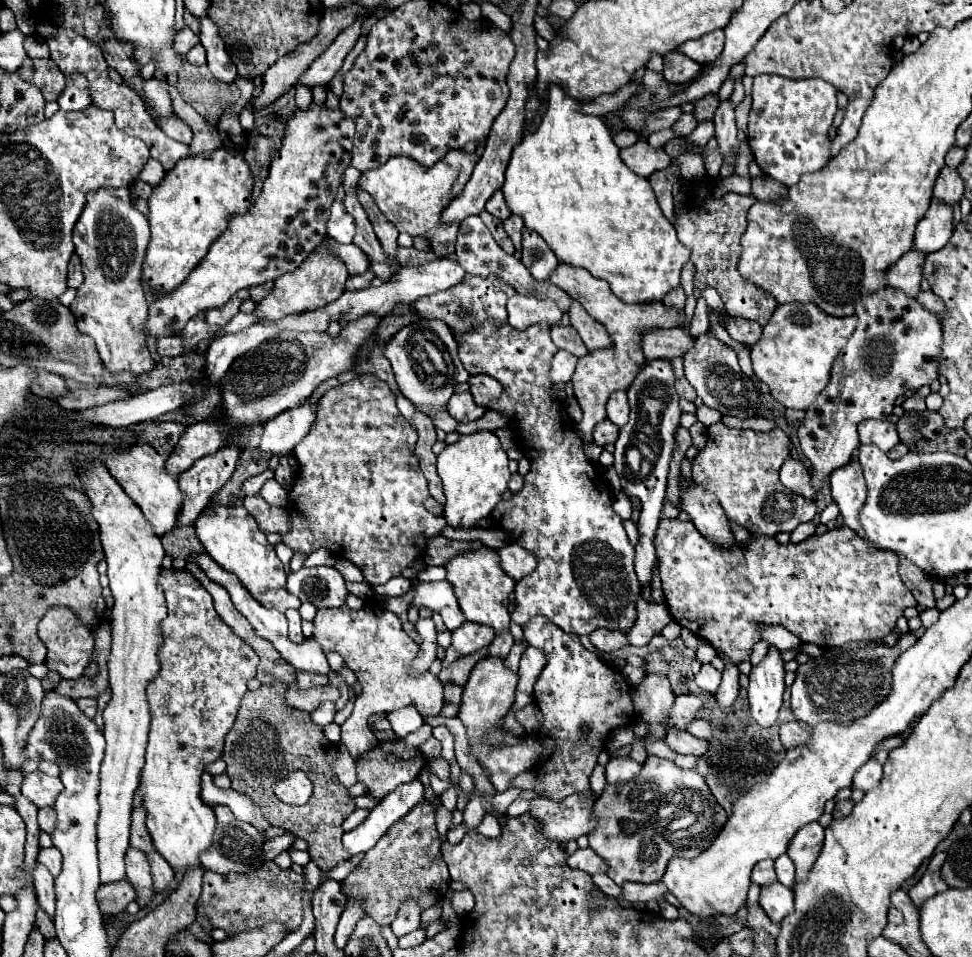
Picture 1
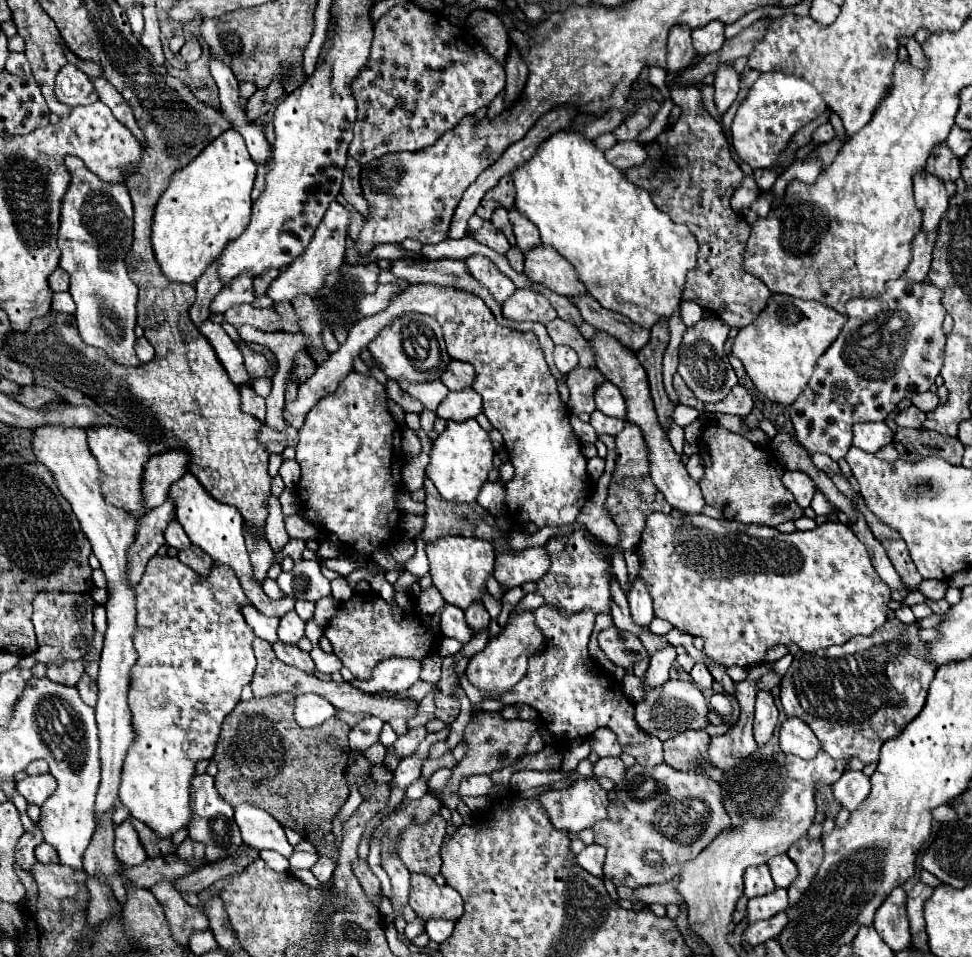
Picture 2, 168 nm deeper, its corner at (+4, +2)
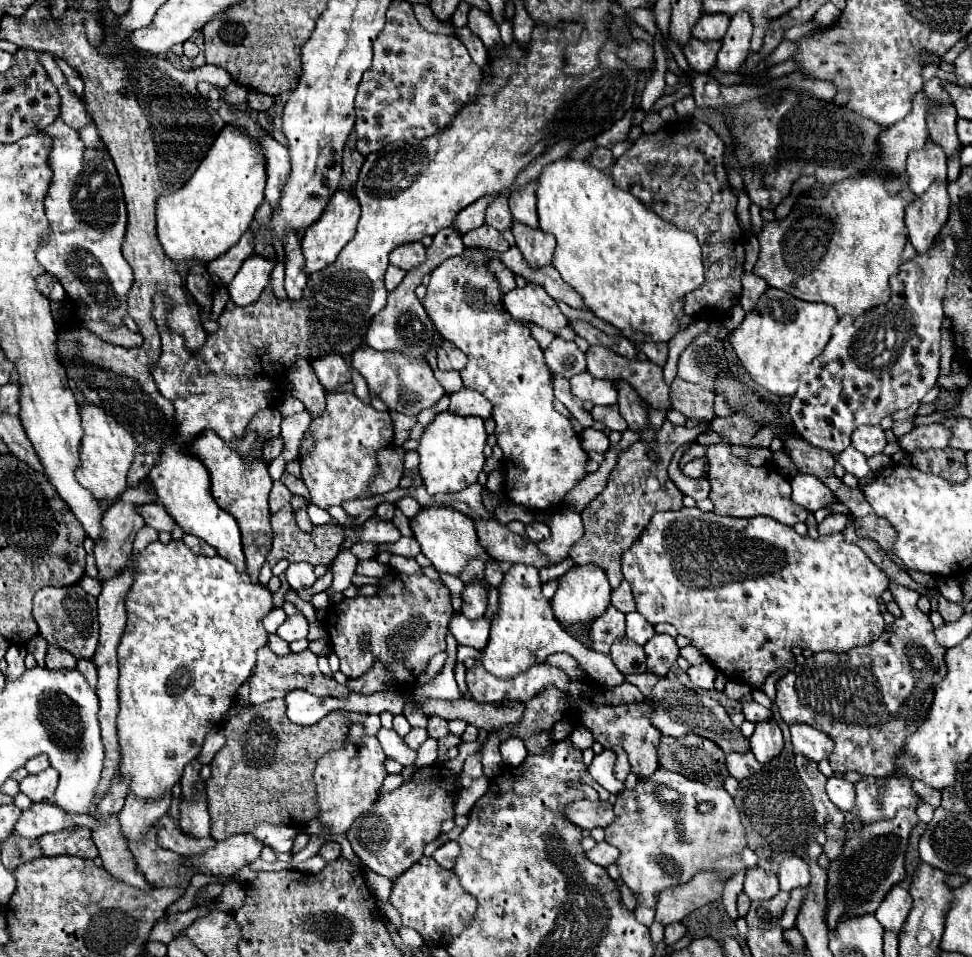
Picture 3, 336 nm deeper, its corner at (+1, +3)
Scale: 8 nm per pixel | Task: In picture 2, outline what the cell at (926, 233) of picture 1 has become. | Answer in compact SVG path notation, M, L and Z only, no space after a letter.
M919 174L913 182L915 202L923 210L923 230L935 232L939 228L943 214L949 208L949 196L945 192L945 186L931 174Z

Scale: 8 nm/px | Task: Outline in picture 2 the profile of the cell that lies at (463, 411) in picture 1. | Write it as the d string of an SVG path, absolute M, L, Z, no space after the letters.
M475 390L449 392L449 396L437 408L437 416L439 418L455 420L455 422L463 422L463 420L475 418L481 412L483 412L481 396Z

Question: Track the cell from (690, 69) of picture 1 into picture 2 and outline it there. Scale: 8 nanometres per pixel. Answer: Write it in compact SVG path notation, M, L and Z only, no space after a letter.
M675 26L669 32L667 44L667 72L681 72L691 66L695 50L691 44L691 30L687 26Z

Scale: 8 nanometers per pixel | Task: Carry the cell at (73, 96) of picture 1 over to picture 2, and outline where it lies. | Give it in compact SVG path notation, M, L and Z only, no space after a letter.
M65 64L59 70L55 78L55 96L61 104L67 104L67 106L91 104L97 100L97 92L91 80L73 64Z

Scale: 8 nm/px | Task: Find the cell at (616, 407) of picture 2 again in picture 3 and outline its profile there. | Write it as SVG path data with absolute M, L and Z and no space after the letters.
M588 371L570 379L570 391L582 401L592 401L594 405L616 405L618 393L614 383L608 379L596 379Z

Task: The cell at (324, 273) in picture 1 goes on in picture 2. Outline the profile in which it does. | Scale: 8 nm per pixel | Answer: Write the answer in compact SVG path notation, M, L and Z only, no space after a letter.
M331 202L327 214L321 220L321 224L317 226L317 230L313 234L313 240L309 242L307 250L287 270L279 272L279 276L271 282L271 286L267 290L267 296L273 302L293 302L293 298L303 296L303 294L317 300L319 290L323 290L323 286L325 286L327 274L337 272L343 266L347 226L349 226L349 212L339 202Z

